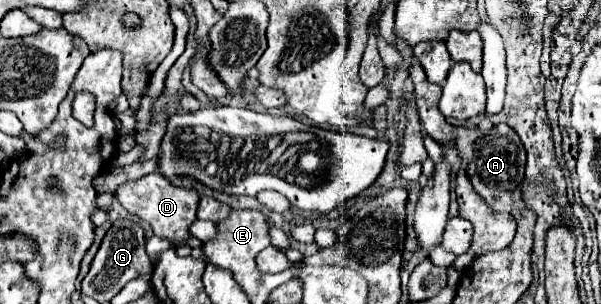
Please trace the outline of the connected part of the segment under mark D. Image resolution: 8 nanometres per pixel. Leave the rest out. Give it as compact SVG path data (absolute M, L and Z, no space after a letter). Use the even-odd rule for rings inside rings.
M151 173L141 177L139 181L121 185L115 191L115 195L131 215L137 215L139 219L147 221L153 227L155 235L171 239L177 247L185 245L185 239L189 237L189 225L195 221L197 203L199 203L199 195L195 191L169 185L169 181L161 173Z

